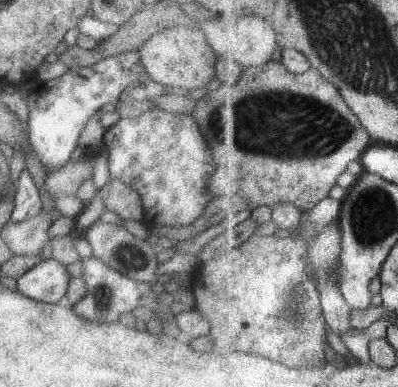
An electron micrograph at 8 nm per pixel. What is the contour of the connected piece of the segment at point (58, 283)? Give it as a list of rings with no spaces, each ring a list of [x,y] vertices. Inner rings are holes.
[[[51,256],[40,259],[16,280],[17,292],[41,303],[58,304],[69,283],[66,267]]]

